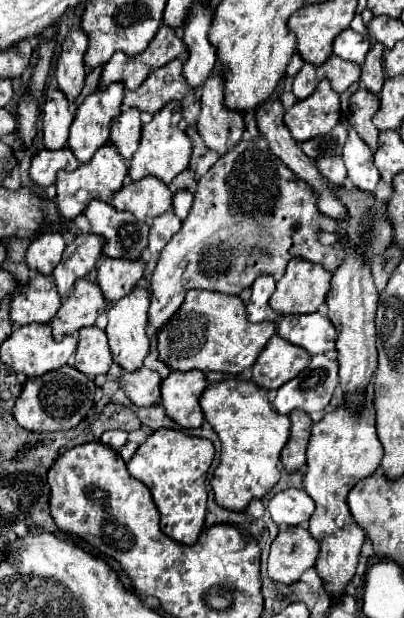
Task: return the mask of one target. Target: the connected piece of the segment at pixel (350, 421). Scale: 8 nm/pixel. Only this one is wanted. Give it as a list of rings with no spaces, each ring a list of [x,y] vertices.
[[[344,403],[334,413],[328,413],[322,421],[312,427],[312,437],[306,453],[306,475],[304,491],[314,499],[316,511],[310,517],[308,531],[320,543],[320,553],[314,563],[318,577],[324,583],[326,593],[332,599],[340,599],[348,581],[356,573],[360,547],[366,541],[364,531],[356,527],[350,515],[346,497],[350,489],[364,477],[372,475],[382,459],[382,443],[378,441],[374,427],[374,407],[366,403],[360,413],[350,413]]]

